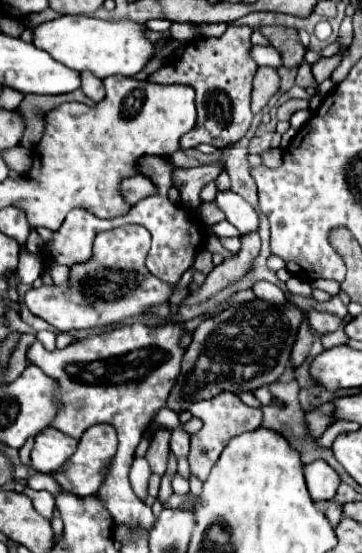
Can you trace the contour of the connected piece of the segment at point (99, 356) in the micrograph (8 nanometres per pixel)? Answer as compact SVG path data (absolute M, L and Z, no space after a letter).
M134 323L86 337L84 341L72 343L66 349L54 349L52 353L48 353L40 341L28 349L28 359L42 367L46 375L58 379L62 387L62 391L58 391L58 399L62 399L64 407L58 413L58 419L52 423L58 431L74 439L80 439L82 433L96 423L110 423L118 431L118 451L112 459L106 481L96 493L106 503L114 523L142 525L148 531L154 525L154 513L134 495L128 481L128 471L142 431L146 425L150 425L152 415L166 405L166 395L180 373L184 335L186 329L180 323L164 323L158 327Z

